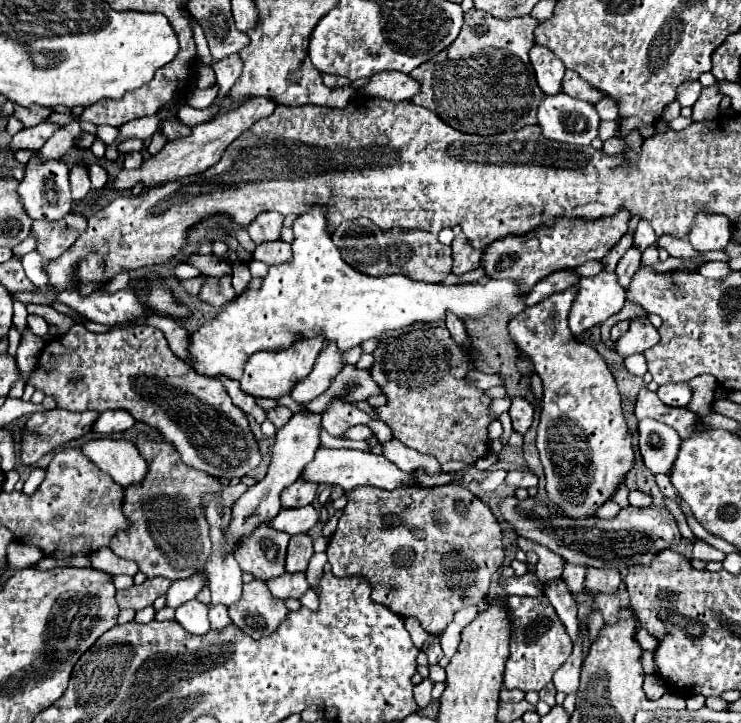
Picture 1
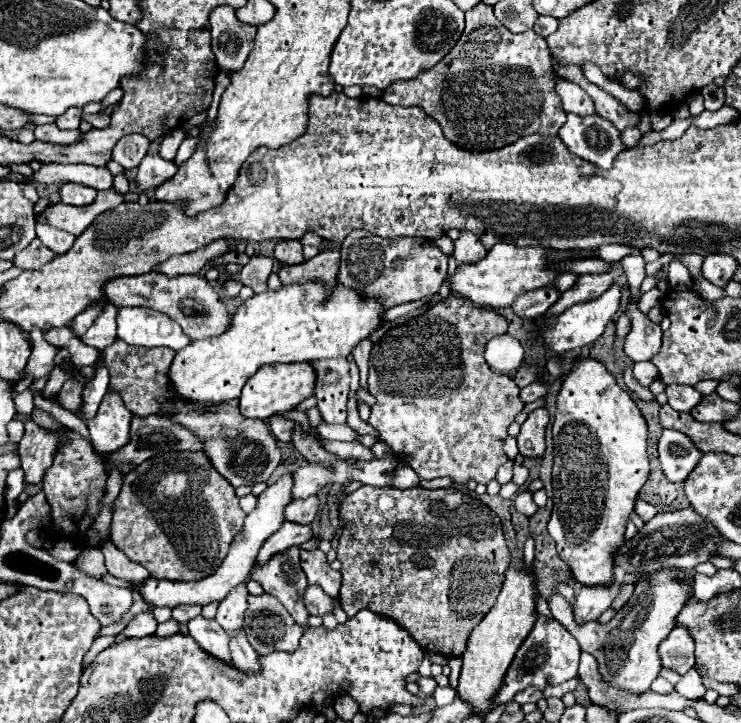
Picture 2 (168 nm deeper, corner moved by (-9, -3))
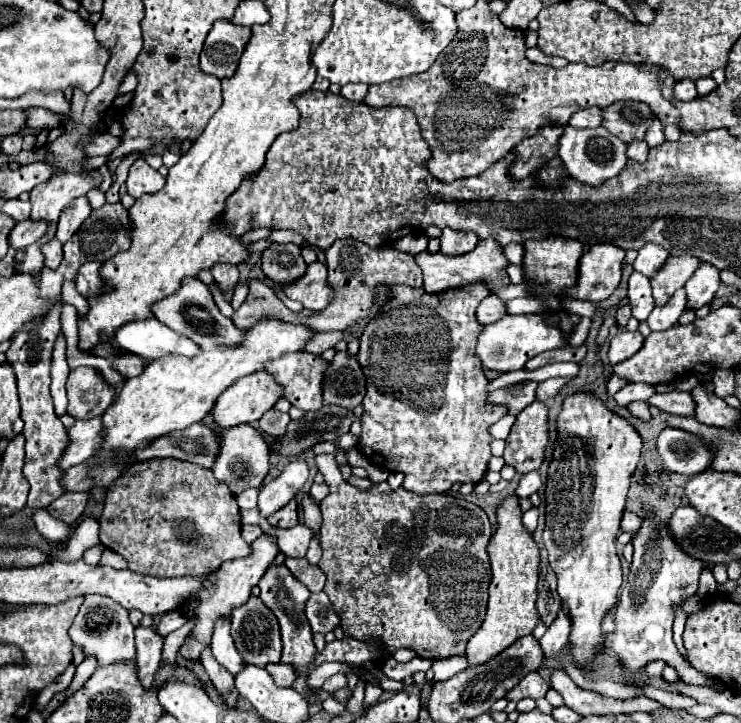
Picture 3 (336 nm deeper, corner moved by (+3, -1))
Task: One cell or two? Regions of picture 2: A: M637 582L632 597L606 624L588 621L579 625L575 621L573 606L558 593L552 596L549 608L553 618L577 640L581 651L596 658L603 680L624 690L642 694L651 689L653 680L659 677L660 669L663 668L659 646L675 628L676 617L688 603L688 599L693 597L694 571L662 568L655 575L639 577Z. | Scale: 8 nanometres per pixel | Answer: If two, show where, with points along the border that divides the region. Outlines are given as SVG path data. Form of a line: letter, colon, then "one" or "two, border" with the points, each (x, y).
A: one

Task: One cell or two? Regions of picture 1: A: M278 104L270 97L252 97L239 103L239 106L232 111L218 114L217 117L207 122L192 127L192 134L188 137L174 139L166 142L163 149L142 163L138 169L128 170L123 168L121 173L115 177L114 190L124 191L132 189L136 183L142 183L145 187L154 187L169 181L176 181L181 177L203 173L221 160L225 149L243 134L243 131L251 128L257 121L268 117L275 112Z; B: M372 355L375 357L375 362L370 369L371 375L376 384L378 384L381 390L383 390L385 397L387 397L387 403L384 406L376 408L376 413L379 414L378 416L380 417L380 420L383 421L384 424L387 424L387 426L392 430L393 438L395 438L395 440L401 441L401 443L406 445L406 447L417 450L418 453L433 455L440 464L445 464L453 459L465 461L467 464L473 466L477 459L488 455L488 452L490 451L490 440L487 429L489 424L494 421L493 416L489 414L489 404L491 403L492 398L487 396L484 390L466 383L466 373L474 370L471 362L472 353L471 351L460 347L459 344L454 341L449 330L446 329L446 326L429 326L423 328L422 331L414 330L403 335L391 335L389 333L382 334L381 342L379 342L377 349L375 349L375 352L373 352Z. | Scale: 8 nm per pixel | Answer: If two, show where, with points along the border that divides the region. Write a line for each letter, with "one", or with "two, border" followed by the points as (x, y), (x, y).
A: one
B: one

